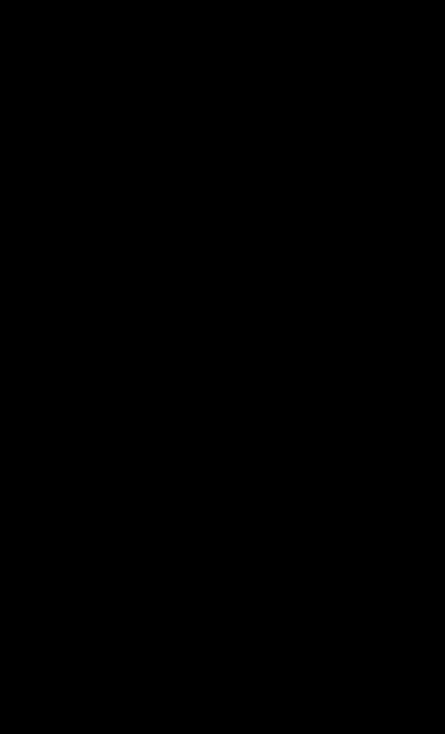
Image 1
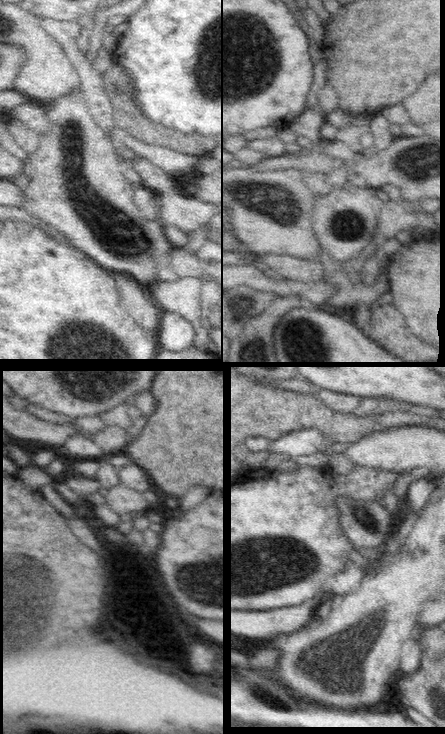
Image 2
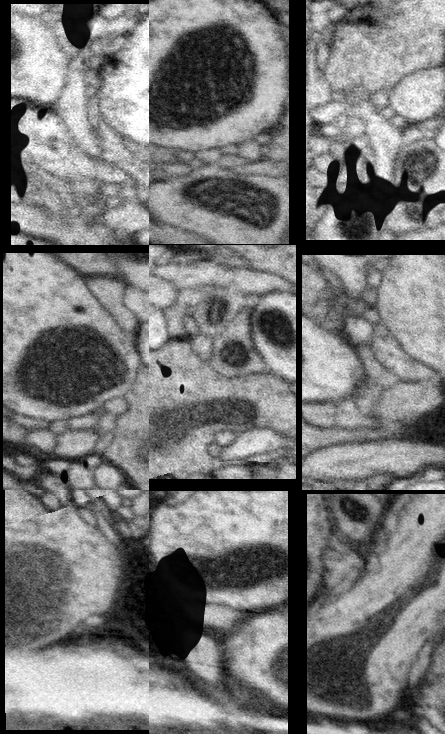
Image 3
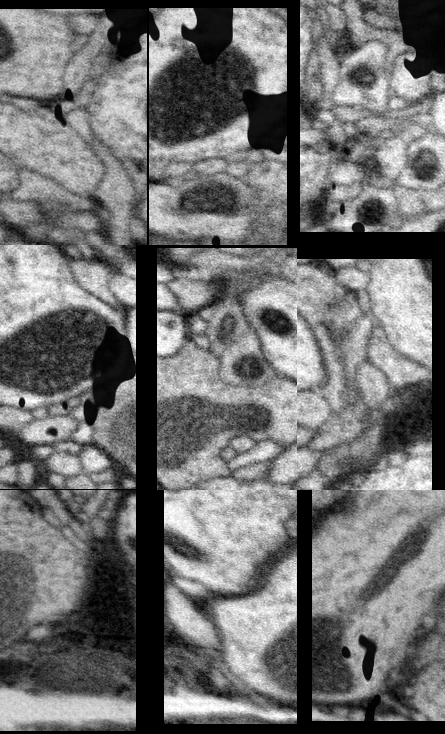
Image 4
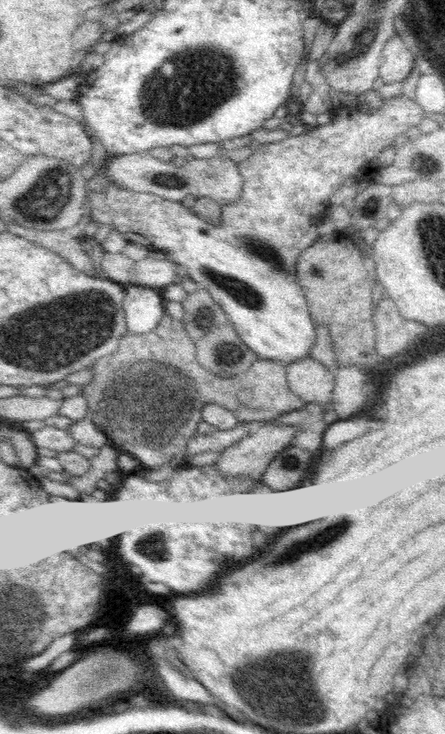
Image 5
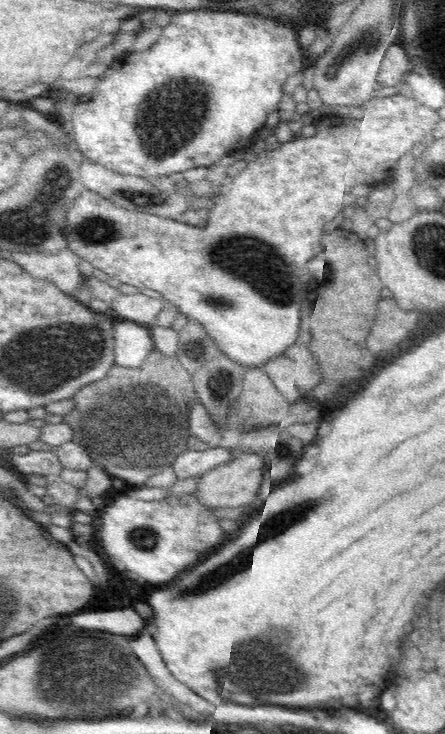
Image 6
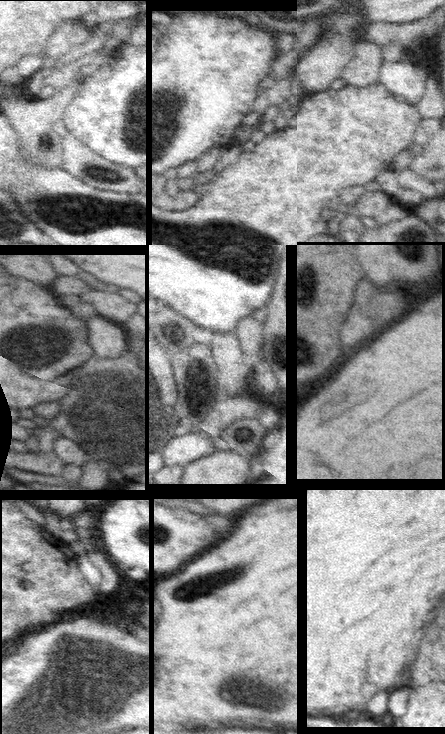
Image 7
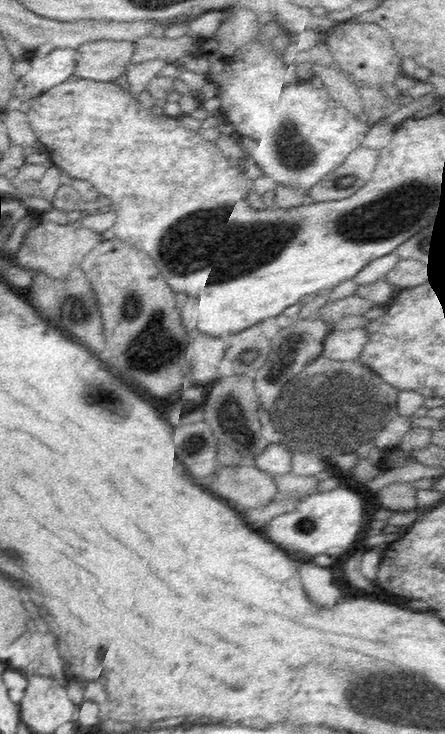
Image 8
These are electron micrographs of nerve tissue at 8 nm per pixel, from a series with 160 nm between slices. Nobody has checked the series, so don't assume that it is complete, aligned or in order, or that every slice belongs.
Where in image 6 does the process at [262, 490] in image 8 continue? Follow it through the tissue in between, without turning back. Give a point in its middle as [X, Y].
[235, 485]

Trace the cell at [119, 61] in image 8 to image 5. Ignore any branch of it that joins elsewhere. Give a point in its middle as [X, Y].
[396, 63]

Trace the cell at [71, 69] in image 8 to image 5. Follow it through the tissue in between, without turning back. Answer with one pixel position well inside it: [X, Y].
[432, 95]

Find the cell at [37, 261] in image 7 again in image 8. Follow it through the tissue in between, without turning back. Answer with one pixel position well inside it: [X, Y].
[408, 274]

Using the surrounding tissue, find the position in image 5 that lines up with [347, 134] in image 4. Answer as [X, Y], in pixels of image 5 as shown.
[342, 134]

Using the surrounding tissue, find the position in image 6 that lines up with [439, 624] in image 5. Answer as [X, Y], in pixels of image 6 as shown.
[438, 598]

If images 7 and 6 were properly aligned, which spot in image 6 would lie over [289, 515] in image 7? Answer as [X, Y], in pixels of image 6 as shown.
[277, 491]

